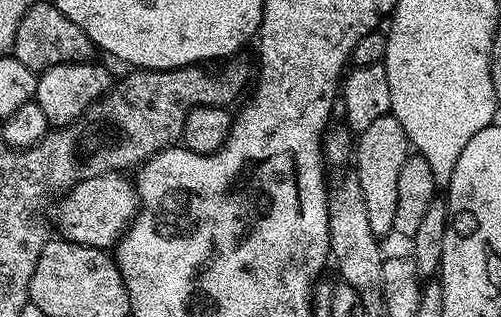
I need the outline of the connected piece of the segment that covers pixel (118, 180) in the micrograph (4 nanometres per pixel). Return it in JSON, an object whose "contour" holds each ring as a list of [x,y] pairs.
{"contour":[[[104,173],[86,181],[80,181],[60,198],[61,206],[57,209],[57,229],[66,241],[74,241],[77,245],[86,245],[92,249],[110,250],[121,240],[121,234],[133,224],[139,208],[137,187],[132,180],[127,181],[121,173]]]}

